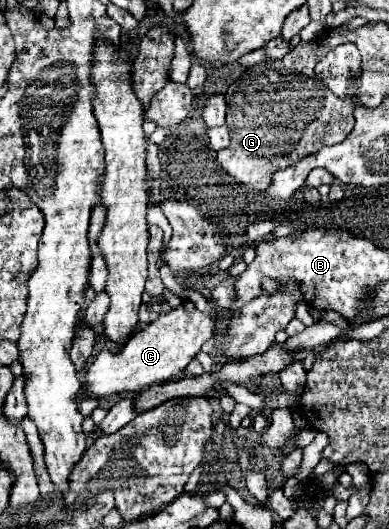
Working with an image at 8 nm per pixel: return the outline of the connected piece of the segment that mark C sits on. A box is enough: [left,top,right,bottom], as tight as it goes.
[83,306,215,398]

